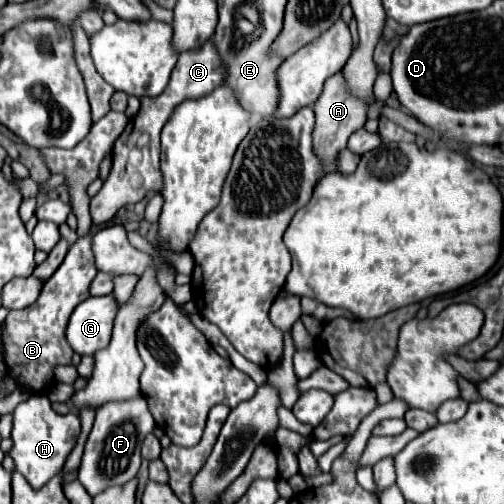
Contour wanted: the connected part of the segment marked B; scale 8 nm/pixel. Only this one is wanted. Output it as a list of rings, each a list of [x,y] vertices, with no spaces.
[[[79,236],[77,242],[69,248],[57,272],[51,276],[51,280],[43,284],[39,298],[25,310],[9,312],[3,330],[3,354],[7,372],[15,378],[19,386],[41,392],[53,382],[53,366],[71,362],[73,350],[65,340],[65,326],[75,306],[89,298],[89,284],[95,274],[97,268],[95,256],[91,252],[91,236]]]

